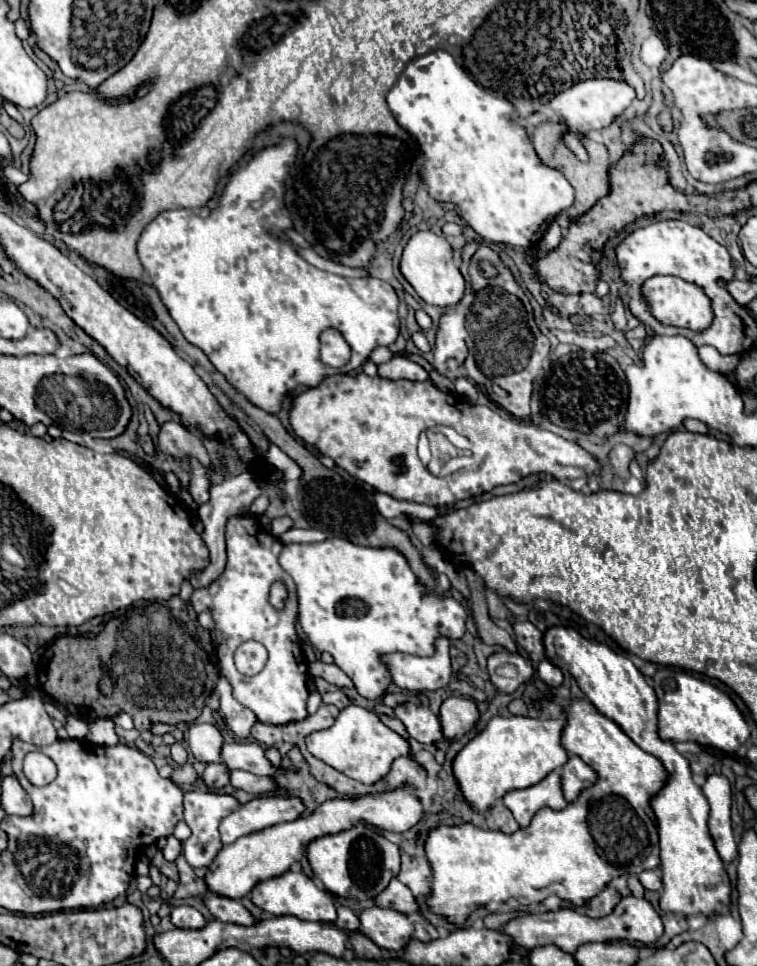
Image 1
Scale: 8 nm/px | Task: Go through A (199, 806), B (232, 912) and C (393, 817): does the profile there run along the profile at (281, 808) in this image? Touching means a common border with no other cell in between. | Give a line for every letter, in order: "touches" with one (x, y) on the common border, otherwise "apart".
A: touches (221, 820)
B: apart
C: touches (263, 828)

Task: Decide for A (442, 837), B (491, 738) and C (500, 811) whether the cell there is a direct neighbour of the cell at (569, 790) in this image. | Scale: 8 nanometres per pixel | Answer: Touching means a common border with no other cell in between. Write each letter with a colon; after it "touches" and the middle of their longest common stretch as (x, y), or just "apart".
A: touches (591, 769)
B: touches (565, 762)
C: apart

